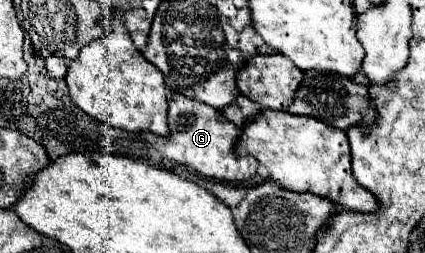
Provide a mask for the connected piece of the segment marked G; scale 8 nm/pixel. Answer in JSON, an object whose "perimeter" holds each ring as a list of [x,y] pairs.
{"perimeter":[[[169,94],[169,126],[171,126],[171,136],[161,138],[161,136],[151,136],[151,144],[159,154],[165,158],[183,164],[187,168],[197,170],[199,174],[215,180],[227,180],[227,182],[247,182],[257,174],[259,162],[249,156],[249,158],[237,158],[235,156],[235,144],[241,136],[239,126],[233,122],[227,122],[221,112],[215,108],[185,98],[183,94]]]}

